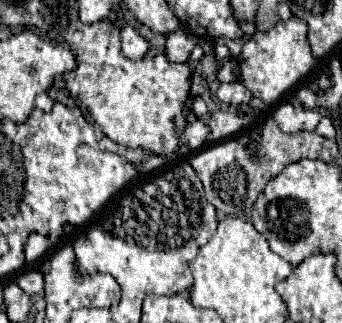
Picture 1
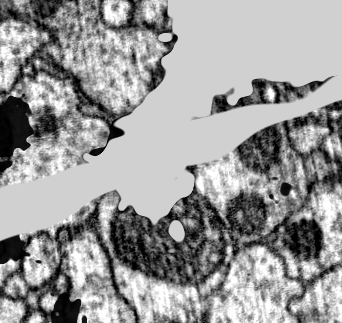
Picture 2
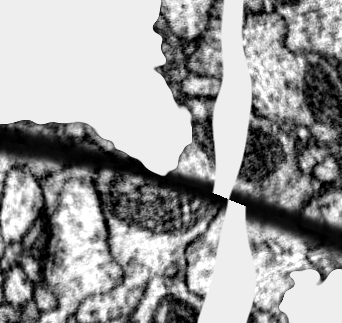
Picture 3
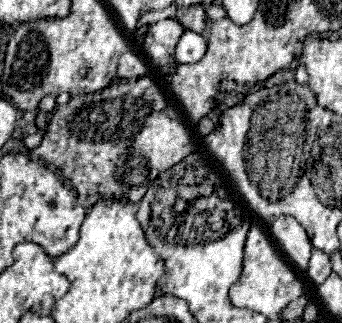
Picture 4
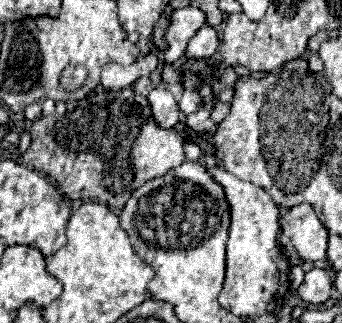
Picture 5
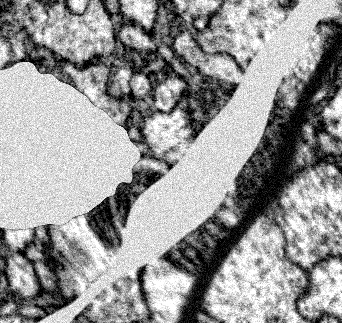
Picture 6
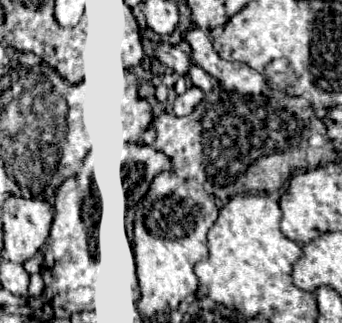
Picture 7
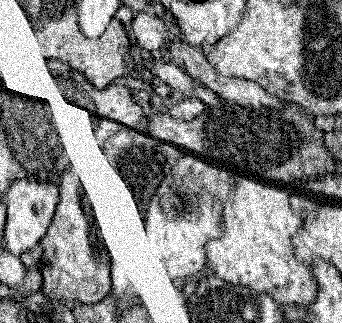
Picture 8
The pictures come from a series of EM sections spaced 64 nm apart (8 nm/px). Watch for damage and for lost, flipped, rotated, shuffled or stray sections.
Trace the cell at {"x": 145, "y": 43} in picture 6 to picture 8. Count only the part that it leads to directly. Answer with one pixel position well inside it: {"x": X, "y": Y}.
{"x": 178, "y": 79}

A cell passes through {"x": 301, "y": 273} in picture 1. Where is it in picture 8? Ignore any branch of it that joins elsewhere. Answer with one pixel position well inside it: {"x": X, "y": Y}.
{"x": 329, "y": 233}

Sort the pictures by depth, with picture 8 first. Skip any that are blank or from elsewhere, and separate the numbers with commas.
8, 7, 6, 5, 4, 3, 2, 1

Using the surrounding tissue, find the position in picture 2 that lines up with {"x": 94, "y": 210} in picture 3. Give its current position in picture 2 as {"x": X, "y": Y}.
{"x": 103, "y": 249}

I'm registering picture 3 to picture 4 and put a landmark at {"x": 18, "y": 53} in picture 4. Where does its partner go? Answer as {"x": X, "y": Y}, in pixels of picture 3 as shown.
{"x": 329, "y": 81}

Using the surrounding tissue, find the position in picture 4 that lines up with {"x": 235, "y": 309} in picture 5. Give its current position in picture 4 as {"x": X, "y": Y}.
{"x": 248, "y": 301}

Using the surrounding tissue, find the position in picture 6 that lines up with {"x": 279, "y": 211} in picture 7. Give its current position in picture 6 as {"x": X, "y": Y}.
{"x": 276, "y": 223}

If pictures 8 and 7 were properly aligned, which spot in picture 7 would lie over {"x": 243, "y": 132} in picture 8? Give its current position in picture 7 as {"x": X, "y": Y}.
{"x": 238, "y": 123}

